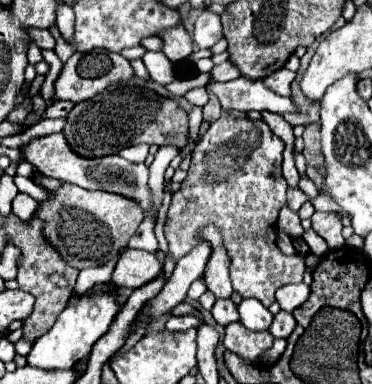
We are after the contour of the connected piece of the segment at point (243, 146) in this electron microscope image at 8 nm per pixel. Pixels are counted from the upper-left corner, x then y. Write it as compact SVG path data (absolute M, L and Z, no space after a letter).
M219 118L215 120L207 132L199 138L191 154L191 166L187 178L181 188L173 194L171 206L167 210L165 220L165 238L169 242L169 254L177 262L185 254L189 254L197 244L207 242L199 236L199 230L205 226L215 226L223 238L223 246L229 254L229 272L233 290L243 298L259 298L267 308L275 302L277 288L289 282L301 282L305 274L305 262L299 256L287 256L277 246L277 218L279 210L285 206L287 182L283 178L283 150L285 142L277 138L265 120L249 120L249 118Z

